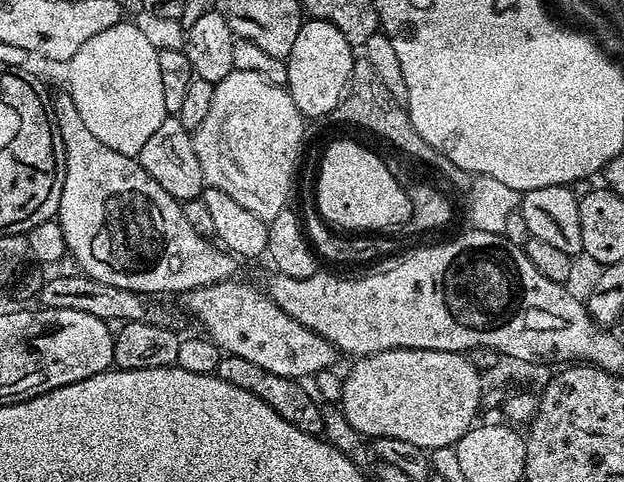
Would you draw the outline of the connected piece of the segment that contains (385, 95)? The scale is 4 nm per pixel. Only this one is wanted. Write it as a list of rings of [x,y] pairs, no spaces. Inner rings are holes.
[[[356,58],[351,80],[347,83],[347,93],[337,105],[333,115],[343,123],[352,123],[355,127],[364,127],[365,130],[372,131],[377,138],[392,143],[397,150],[404,151],[405,154],[412,155],[413,158],[420,159],[423,163],[428,163],[437,174],[444,175],[453,186],[460,187],[460,189],[471,186],[472,176],[468,171],[461,169],[461,165],[453,165],[453,161],[449,161],[449,157],[445,157],[445,153],[433,149],[433,145],[429,145],[425,141],[425,137],[421,137],[421,133],[417,133],[413,121],[407,116],[406,106],[398,103],[393,97],[393,93],[389,93],[389,89],[385,89],[381,77],[377,77],[373,65],[369,65],[367,59]]]

